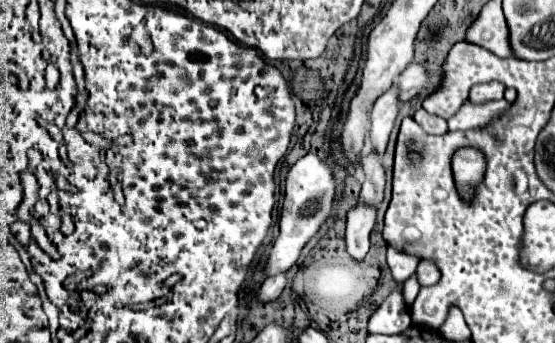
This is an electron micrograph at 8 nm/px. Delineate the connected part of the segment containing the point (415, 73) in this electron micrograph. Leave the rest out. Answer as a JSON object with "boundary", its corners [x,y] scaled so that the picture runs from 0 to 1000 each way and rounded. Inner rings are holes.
{"boundary":[[[739,187],[714,233],[717,245],[717,292],[721,297],[735,297],[742,292],[746,280],[753,280],[757,268],[764,268],[764,239],[771,233],[768,210],[764,210],[764,192],[753,192],[753,187]]]}

